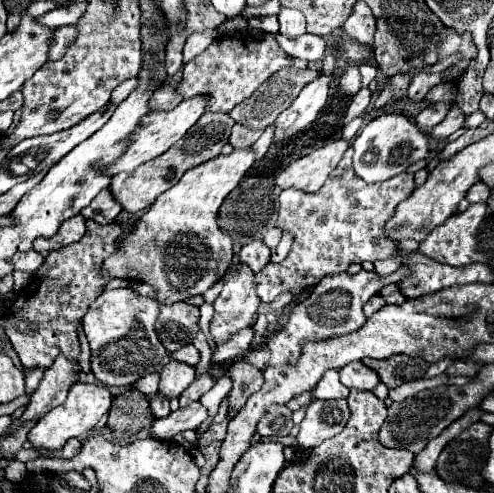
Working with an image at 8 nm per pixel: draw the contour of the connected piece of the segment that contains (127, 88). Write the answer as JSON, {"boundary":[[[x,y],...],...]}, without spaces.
{"boundary":[[[136,79],[122,81],[122,83],[112,91],[112,99],[110,99],[110,103],[112,103],[112,105],[122,103],[122,99],[126,99],[126,97],[128,97],[128,93],[130,93],[134,87],[136,87]]]}

